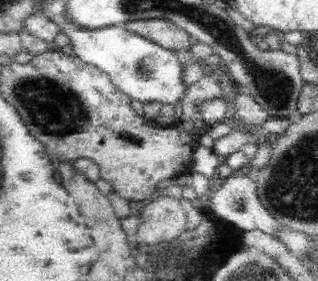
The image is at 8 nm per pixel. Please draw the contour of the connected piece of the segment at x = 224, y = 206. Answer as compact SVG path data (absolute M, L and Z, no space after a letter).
M233 172L233 175L223 181L221 188L208 194L206 206L210 208L212 215L216 215L216 217L225 224L230 224L234 229L239 229L239 231L243 232L257 230L271 236L271 238L279 239L279 242L284 245L277 233L281 229L285 229L285 227L280 225L260 202L255 175L237 175L236 172Z

